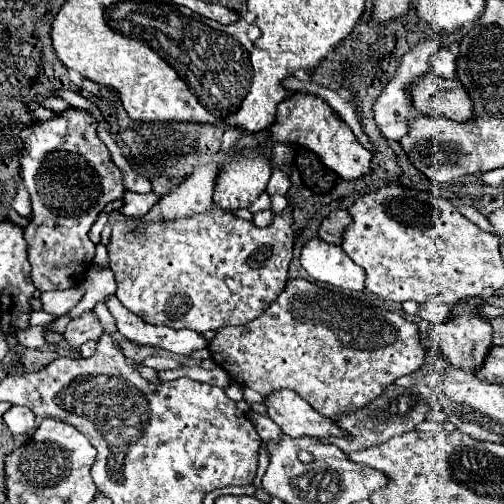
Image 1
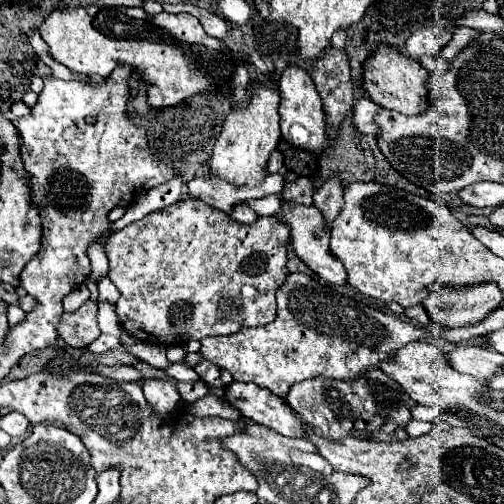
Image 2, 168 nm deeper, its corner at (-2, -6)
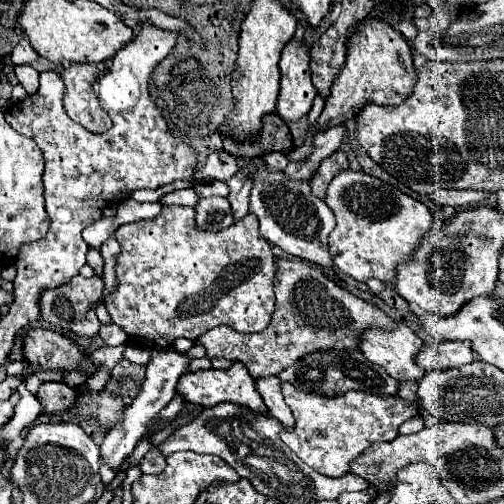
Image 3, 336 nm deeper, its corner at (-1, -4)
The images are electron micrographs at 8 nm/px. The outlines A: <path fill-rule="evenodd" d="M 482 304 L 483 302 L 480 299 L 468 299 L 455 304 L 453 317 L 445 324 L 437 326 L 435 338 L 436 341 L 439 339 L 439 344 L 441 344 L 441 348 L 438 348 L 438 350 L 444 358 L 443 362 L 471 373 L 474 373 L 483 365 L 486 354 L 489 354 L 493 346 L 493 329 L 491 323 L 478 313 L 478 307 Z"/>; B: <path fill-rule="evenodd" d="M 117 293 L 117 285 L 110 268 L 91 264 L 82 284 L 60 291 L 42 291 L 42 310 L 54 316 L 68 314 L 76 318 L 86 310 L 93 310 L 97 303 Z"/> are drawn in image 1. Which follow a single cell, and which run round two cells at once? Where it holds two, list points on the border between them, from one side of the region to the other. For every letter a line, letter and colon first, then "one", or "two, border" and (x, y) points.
A: one
B: two, border (82, 284), (84, 293), (68, 313)

